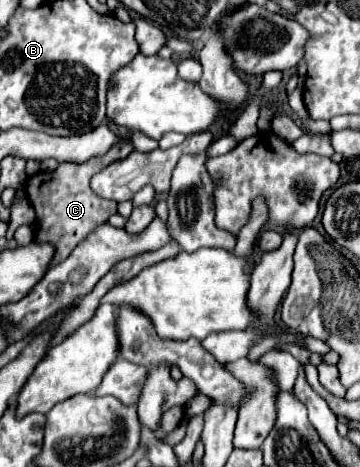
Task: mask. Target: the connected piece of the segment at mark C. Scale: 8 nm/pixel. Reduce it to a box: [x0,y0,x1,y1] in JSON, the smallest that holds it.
[25,141,133,265]

